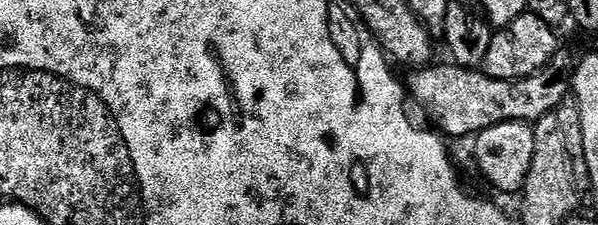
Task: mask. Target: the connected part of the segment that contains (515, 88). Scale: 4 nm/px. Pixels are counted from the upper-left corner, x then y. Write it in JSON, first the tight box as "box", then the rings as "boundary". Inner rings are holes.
{"box":[405,49,576,139],"boundary":[[[560,49],[538,73],[528,79],[494,79],[474,67],[428,65],[414,68],[408,74],[411,76],[405,79],[405,87],[414,106],[416,103],[444,136],[463,139],[466,135],[474,137],[493,125],[509,121],[533,125],[541,117],[556,114],[559,107],[568,102],[571,74],[575,72],[576,62],[574,54],[571,56],[566,49]]]}

